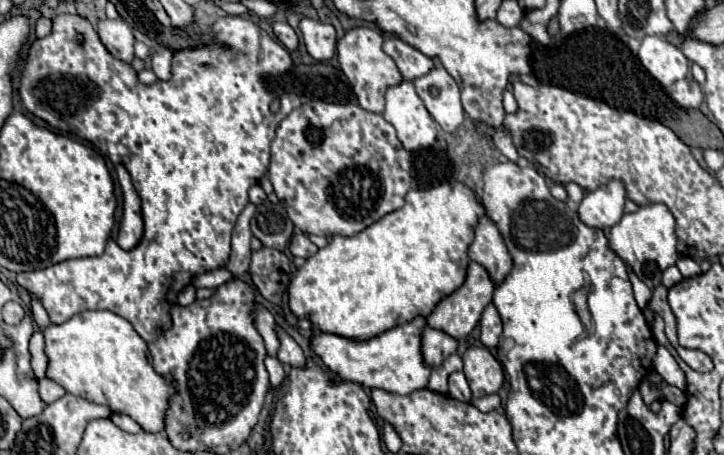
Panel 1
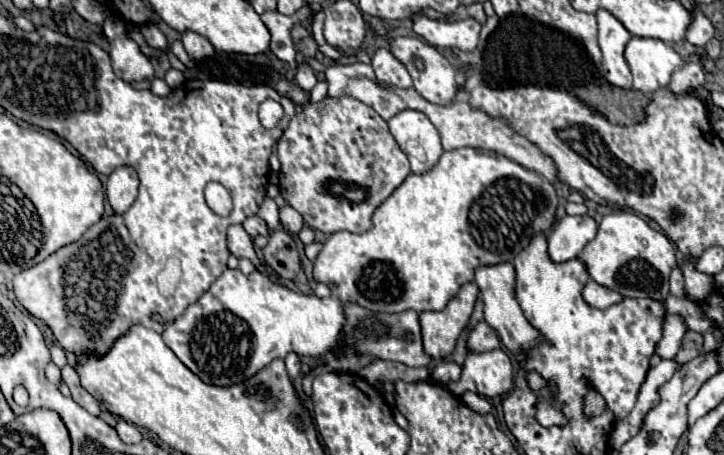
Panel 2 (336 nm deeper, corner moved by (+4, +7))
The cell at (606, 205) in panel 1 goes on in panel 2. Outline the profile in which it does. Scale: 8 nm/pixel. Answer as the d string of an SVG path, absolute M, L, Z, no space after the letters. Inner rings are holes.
M565 215L547 239L549 243L547 253L551 261L565 263L569 259L575 259L581 253L581 249L589 241L593 241L595 233L597 233L597 223L589 215L581 215L581 217Z

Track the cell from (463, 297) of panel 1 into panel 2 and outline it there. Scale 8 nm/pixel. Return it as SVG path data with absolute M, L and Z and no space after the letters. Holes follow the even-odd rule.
M467 283L443 311L423 311L419 315L423 349L431 359L439 361L453 353L455 343L473 313L477 291L475 283Z

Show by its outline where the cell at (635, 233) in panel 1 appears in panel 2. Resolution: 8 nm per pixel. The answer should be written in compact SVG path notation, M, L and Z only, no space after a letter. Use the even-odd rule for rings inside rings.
M631 211L605 215L599 223L597 237L579 253L579 259L585 263L587 273L595 283L613 289L627 299L649 297L655 301L665 301L669 297L669 273L677 265L671 241Z

